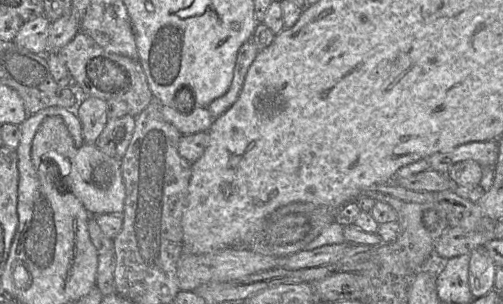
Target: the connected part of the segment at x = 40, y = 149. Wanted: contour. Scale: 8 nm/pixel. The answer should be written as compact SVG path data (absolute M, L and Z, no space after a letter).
M46 117L37 128L32 141L31 153L33 157L40 157L42 161L51 161L62 179L61 187L73 187L71 170L67 158L73 164L77 153L73 138L61 117Z

